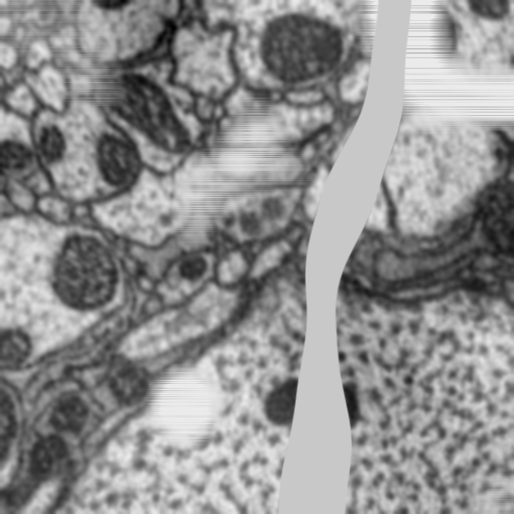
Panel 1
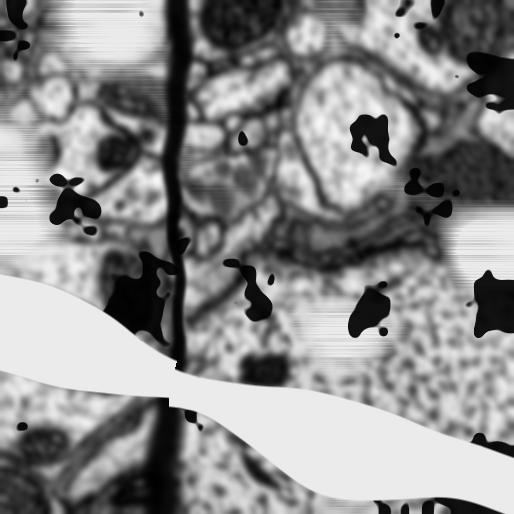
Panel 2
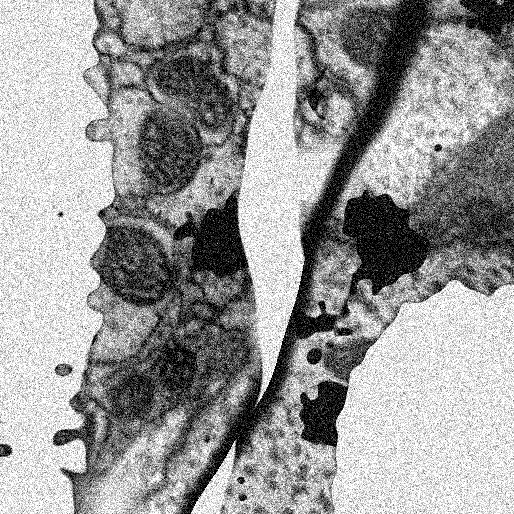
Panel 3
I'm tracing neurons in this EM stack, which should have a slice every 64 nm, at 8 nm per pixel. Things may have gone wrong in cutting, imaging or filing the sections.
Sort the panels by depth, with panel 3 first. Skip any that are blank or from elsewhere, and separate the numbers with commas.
3, 1, 2

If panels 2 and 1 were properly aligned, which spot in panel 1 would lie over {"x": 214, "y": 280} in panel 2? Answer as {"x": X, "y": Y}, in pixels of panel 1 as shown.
{"x": 245, "y": 301}

